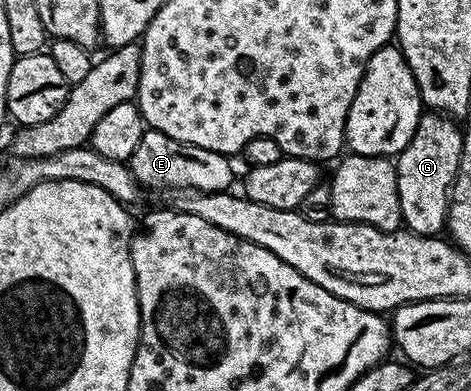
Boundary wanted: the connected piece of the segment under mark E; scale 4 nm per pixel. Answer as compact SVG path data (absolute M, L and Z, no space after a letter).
M148 129L142 135L142 143L134 151L130 168L136 184L148 189L176 189L198 193L222 193L232 181L232 165L227 156L202 147L178 143L156 129Z

